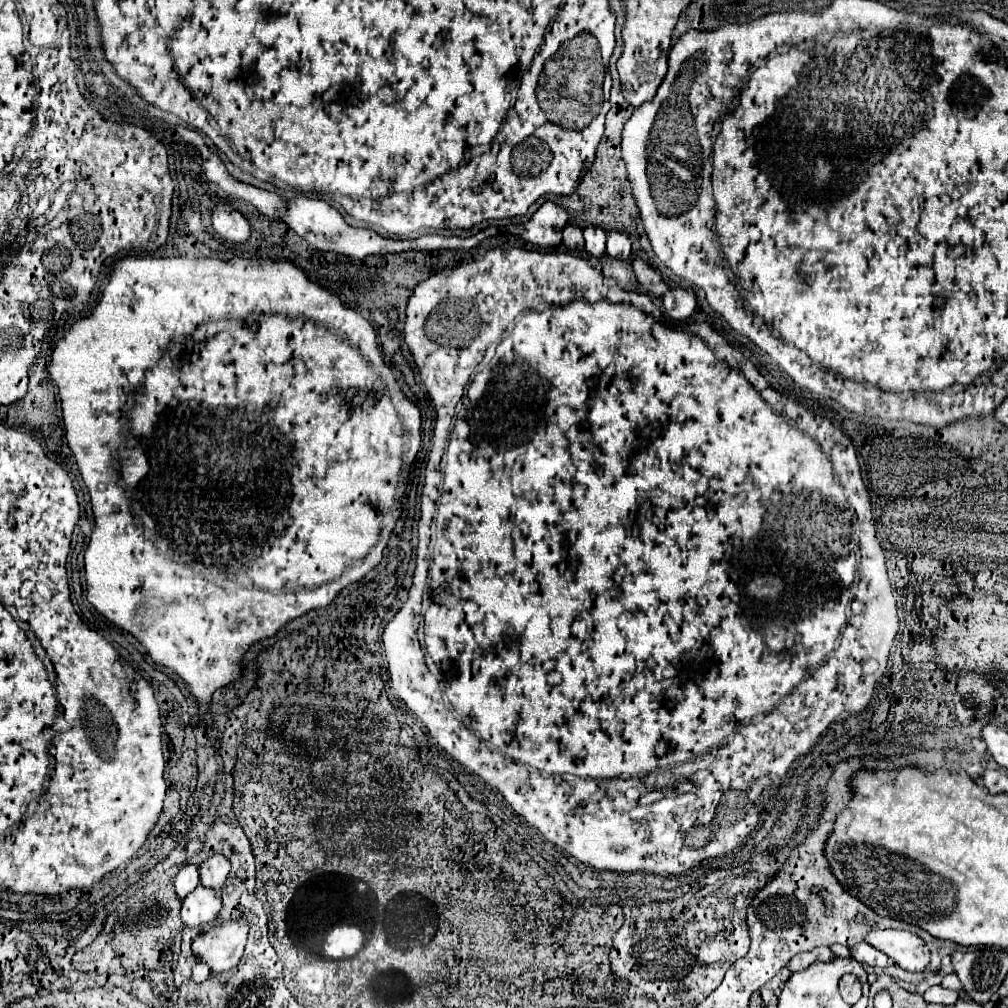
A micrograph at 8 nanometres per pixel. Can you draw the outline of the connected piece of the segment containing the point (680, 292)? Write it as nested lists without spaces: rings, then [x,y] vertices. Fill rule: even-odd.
[[[675,288],[663,296],[663,306],[665,306],[665,312],[673,320],[687,320],[693,316],[697,302],[695,302],[695,294],[691,290]]]

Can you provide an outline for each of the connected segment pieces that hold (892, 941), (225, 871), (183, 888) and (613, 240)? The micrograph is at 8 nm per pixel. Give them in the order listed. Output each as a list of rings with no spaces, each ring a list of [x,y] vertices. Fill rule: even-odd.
[[[877,930],[867,940],[877,950],[885,952],[895,964],[909,972],[925,972],[929,966],[929,948],[913,932],[905,930]]]
[[[213,854],[211,858],[207,858],[201,866],[199,866],[199,874],[201,874],[201,884],[205,888],[211,888],[215,892],[221,892],[221,888],[227,882],[231,864],[225,856],[221,854]]]
[[[187,864],[179,870],[175,882],[175,892],[179,896],[179,900],[185,900],[189,896],[189,892],[193,892],[199,886],[199,874],[197,874],[197,866],[195,864]]]
[[[611,232],[607,238],[607,254],[613,258],[627,260],[631,256],[631,242],[621,232]]]

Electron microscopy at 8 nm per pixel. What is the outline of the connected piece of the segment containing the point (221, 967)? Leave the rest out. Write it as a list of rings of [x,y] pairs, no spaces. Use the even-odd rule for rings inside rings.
[[[227,922],[223,926],[213,926],[199,934],[193,942],[193,954],[203,960],[211,972],[235,970],[241,962],[243,948],[247,942],[245,922]]]

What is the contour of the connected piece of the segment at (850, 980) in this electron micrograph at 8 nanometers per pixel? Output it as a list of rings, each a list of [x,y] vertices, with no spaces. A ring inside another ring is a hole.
[[[845,974],[839,980],[838,986],[841,997],[850,1005],[855,1004],[862,997],[862,985],[855,974]]]

